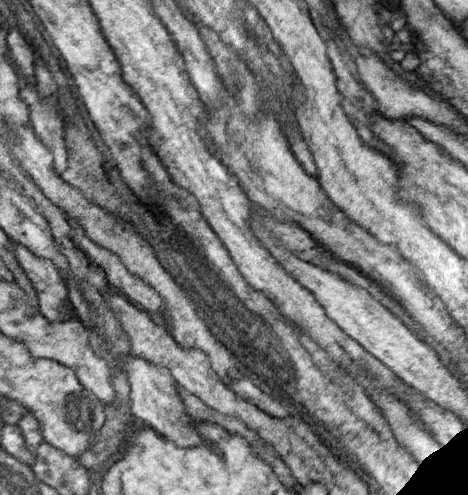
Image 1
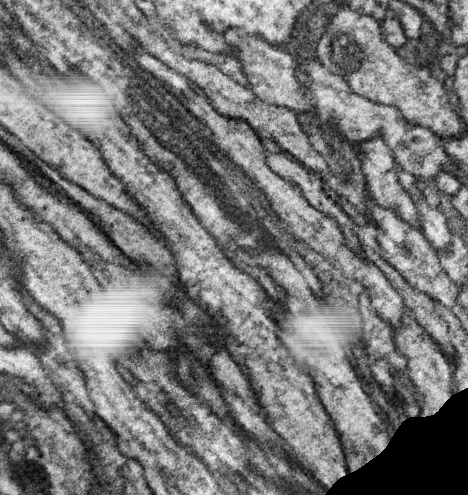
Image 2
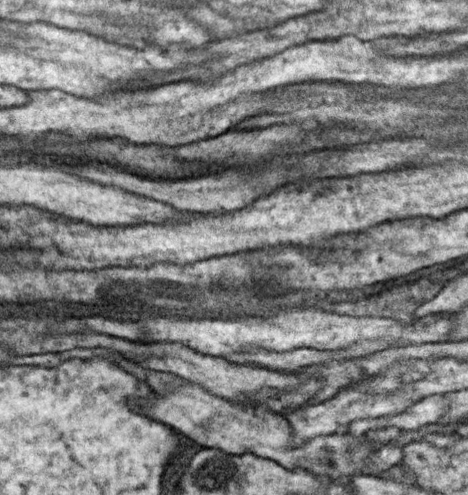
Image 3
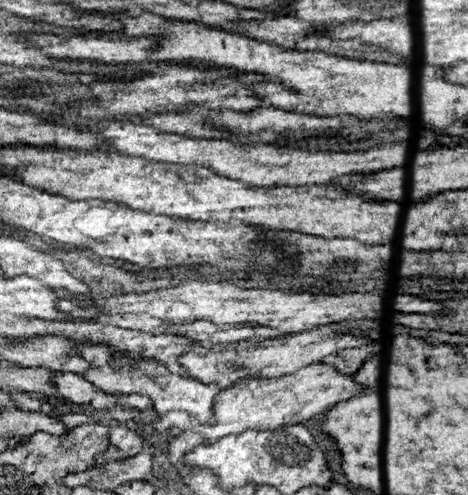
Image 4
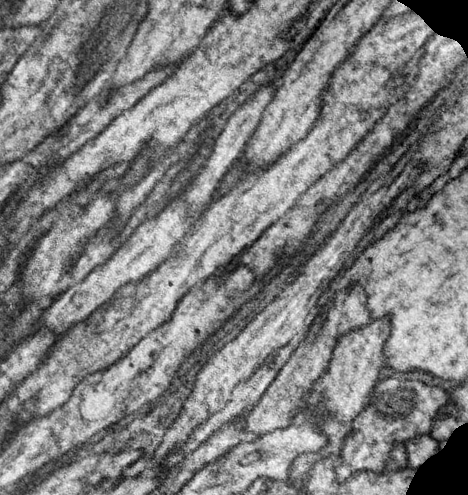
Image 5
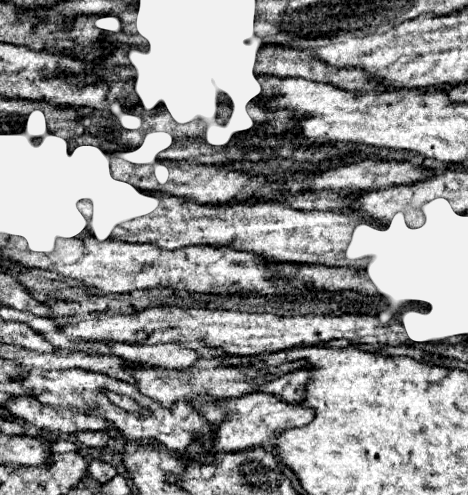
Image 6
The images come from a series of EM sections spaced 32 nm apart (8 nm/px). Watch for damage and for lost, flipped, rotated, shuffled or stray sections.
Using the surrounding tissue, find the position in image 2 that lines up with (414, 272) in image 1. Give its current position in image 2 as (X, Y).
(21, 199)

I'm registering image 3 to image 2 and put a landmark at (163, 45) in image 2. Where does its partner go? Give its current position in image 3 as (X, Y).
(93, 345)

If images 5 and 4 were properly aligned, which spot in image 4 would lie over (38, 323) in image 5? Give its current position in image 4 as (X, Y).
(117, 127)

